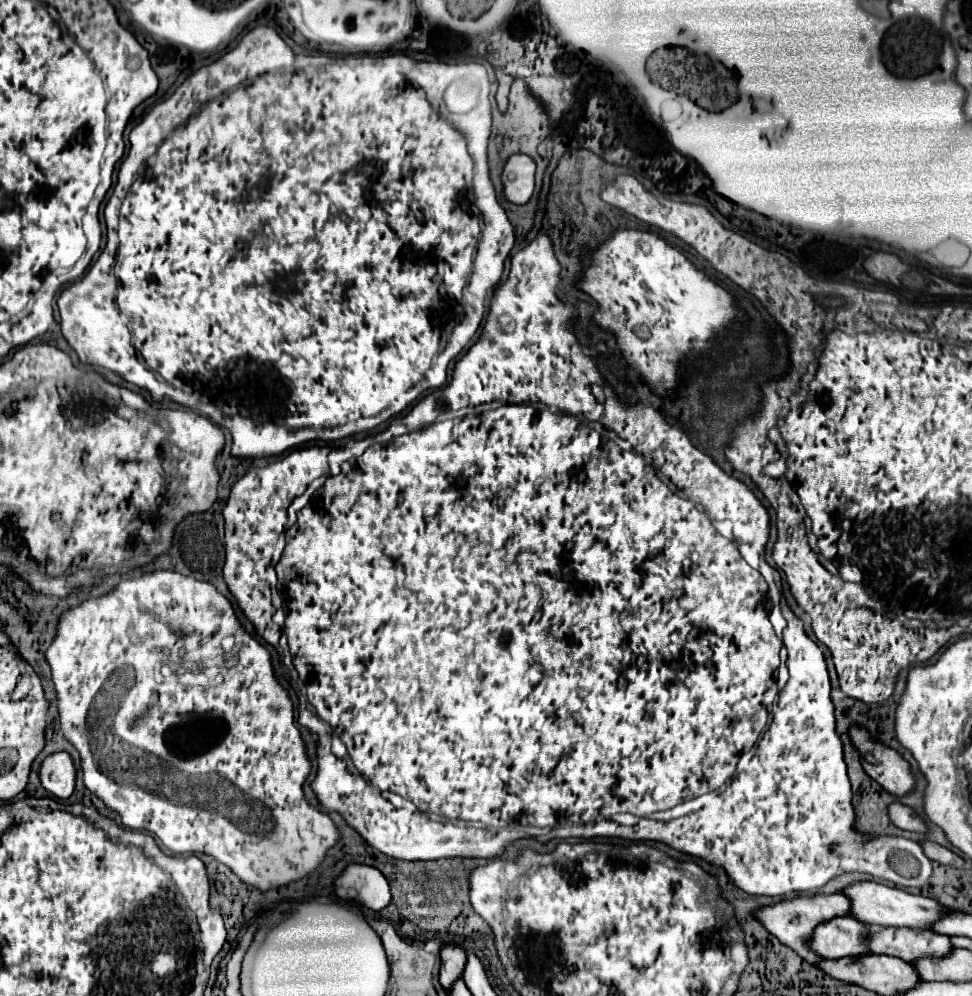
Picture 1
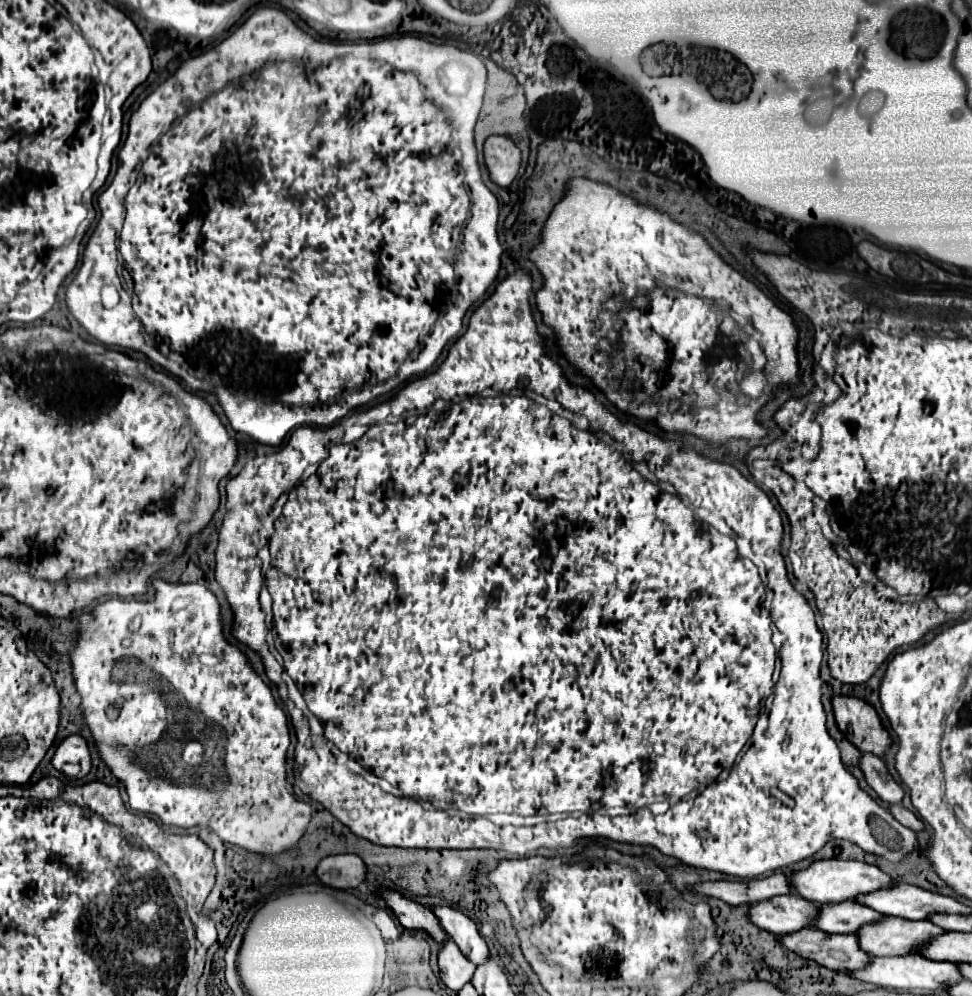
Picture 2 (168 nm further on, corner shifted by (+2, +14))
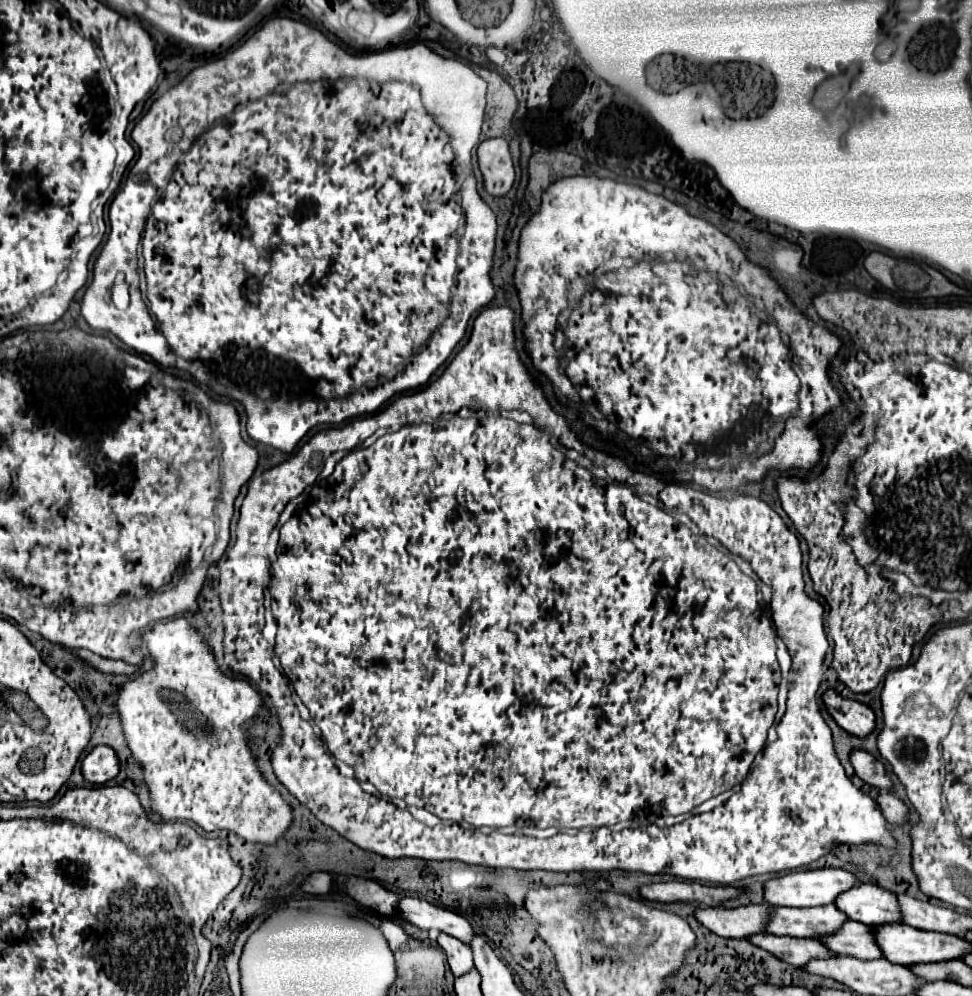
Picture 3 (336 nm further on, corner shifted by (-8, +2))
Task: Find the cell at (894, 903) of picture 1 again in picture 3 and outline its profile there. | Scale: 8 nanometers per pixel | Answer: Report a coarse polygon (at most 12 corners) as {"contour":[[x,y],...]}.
{"contour":[[846,870],[790,872],[764,884],[770,906],[832,904],[858,882]]}

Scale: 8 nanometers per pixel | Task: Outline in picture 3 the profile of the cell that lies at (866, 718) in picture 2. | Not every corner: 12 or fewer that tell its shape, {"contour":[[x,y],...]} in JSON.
{"contour":[[832,688],[822,702],[848,734],[868,736],[874,712],[842,698]]}

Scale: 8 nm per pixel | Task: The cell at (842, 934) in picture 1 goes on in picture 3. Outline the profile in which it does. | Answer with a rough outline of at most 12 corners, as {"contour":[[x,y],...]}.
{"contour":[[706,906],[696,920],[722,938],[764,932],[768,906]]}

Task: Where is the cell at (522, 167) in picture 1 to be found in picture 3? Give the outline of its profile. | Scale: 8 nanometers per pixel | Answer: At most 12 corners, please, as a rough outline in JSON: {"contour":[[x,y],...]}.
{"contour":[[504,138],[482,140],[478,166],[484,190],[504,196],[514,164]]}

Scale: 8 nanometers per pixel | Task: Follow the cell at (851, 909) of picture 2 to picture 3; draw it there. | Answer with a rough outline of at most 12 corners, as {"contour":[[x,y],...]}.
{"contour":[[834,904],[768,912],[768,934],[814,938],[848,918]]}

